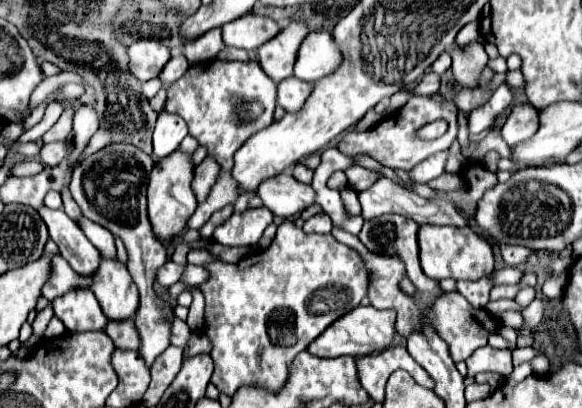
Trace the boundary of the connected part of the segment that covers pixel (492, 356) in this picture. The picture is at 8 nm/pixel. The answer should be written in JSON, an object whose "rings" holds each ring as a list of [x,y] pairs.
{"rings":[[[489,345],[479,347],[467,359],[467,369],[469,369],[469,377],[475,377],[481,372],[495,372],[506,377],[513,371],[511,351],[496,350]]]}

